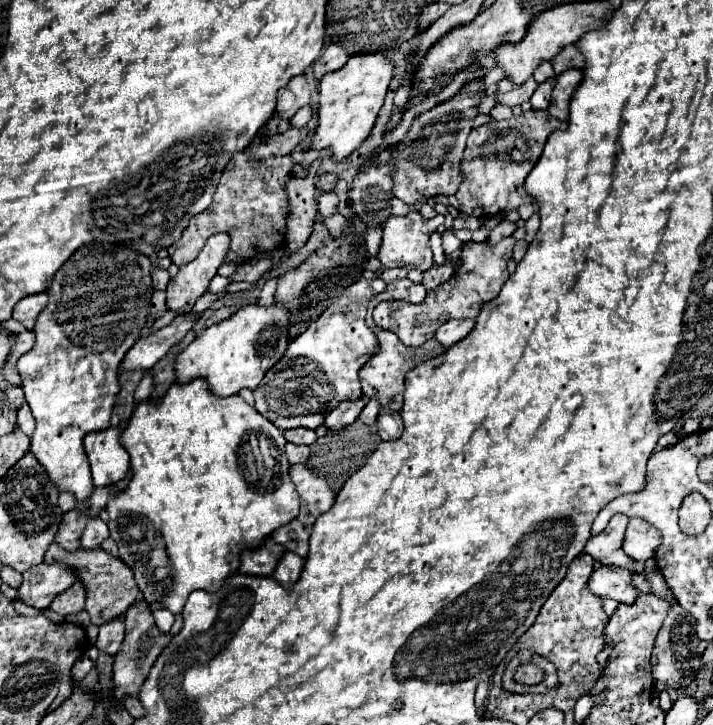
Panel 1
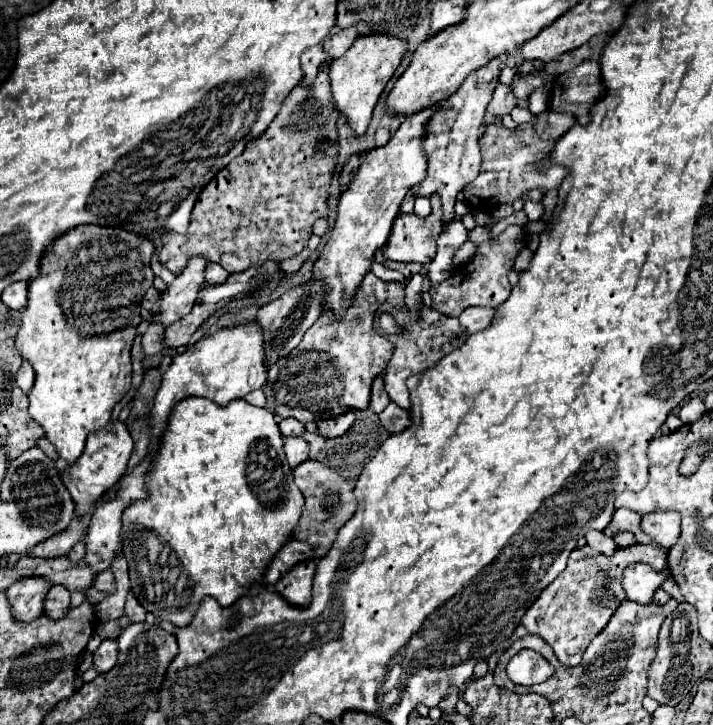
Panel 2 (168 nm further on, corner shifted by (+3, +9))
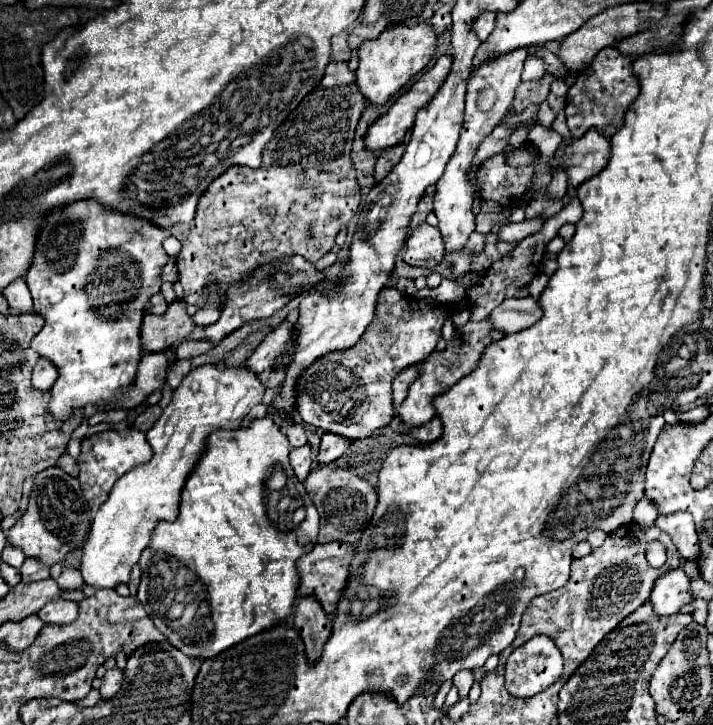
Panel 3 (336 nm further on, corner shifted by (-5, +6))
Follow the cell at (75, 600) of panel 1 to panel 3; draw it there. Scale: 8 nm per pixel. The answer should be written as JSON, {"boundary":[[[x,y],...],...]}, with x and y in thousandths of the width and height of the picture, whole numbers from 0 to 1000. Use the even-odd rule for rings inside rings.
{"boundary":[[[90,825],[73,828],[53,841],[53,850],[65,861],[101,861],[101,858],[107,858],[109,847],[112,847],[109,830],[90,828]]]}

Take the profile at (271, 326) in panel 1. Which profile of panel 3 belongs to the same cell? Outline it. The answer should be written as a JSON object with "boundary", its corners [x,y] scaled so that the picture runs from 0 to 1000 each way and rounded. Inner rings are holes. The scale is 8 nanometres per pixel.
{"boundary":[[[286,502],[258,519],[222,582],[205,596],[216,621],[213,634],[180,648],[160,668],[154,687],[140,698],[129,717],[126,742],[118,753],[112,778],[121,806],[163,811],[168,803],[182,800],[182,786],[208,753],[219,720],[247,714],[252,676],[278,637],[292,599],[300,590],[334,590],[351,563],[367,554],[370,541],[373,532],[345,505],[303,508],[303,502]]]}

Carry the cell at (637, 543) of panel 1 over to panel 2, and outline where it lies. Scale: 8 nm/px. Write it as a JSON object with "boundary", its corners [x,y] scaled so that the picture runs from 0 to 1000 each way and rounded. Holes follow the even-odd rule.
{"boundary":[[[920,705],[900,713],[900,732],[912,738],[926,754],[940,757],[954,741],[954,708]]]}

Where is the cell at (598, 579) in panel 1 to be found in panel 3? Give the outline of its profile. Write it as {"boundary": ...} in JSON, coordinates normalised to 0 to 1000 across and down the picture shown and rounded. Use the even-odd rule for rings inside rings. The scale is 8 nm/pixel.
{"boundary":[[[951,783],[920,797],[912,819],[912,830],[920,847],[948,847],[954,836],[965,833],[968,828],[968,797],[959,792],[959,786]]]}

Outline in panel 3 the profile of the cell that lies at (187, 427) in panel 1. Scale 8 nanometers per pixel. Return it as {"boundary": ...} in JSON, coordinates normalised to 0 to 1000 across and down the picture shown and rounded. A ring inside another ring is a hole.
{"boundary":[[[376,574],[351,579],[348,588],[331,593],[297,593],[281,637],[261,659],[247,717],[219,723],[210,750],[194,775],[199,800],[191,825],[236,886],[258,902],[300,908],[311,897],[407,850],[421,803],[415,772],[443,753],[449,712],[432,679],[421,676],[404,626],[407,610],[401,599]],[[387,651],[401,657],[401,668],[381,676],[376,662]]]}

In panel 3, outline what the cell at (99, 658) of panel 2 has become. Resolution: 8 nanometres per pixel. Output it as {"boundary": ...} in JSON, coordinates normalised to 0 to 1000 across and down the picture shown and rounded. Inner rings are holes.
{"boundary":[[[163,919],[157,924],[151,924],[146,930],[146,935],[140,938],[140,957],[143,963],[157,963],[165,952],[168,952],[168,943],[171,943],[171,924]]]}

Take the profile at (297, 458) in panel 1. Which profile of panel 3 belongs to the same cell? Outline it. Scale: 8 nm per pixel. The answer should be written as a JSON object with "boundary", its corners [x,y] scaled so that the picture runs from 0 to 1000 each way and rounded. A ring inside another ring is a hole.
{"boundary":[[[435,612],[421,615],[421,618],[410,618],[407,621],[407,640],[412,646],[412,654],[421,665],[429,662],[429,657],[435,654],[438,646],[438,623],[435,623]]]}

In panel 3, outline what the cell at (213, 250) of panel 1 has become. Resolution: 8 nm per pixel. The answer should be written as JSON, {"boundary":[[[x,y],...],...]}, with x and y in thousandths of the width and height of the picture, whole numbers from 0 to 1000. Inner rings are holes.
{"boundary":[[[244,414],[227,436],[202,436],[199,480],[208,486],[233,483],[241,474],[258,472],[272,455],[272,441],[261,428],[258,414]]]}

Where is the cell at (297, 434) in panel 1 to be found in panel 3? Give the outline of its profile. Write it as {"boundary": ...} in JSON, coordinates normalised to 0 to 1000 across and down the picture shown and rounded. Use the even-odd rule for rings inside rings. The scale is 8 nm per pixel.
{"boundary":[[[421,585],[407,588],[404,596],[401,596],[401,601],[404,601],[410,618],[418,618],[418,615],[426,615],[429,612],[429,596],[426,596],[426,590]]]}

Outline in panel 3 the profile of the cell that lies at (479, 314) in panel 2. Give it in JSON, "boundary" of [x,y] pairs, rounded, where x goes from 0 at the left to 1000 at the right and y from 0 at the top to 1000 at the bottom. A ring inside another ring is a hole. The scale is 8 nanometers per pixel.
{"boundary":[[[741,408],[707,414],[696,428],[690,428],[690,436],[684,436],[684,441],[690,444],[690,450],[696,450],[696,455],[718,461],[746,450],[752,441],[757,441],[757,436],[760,428],[755,425],[752,411]]]}

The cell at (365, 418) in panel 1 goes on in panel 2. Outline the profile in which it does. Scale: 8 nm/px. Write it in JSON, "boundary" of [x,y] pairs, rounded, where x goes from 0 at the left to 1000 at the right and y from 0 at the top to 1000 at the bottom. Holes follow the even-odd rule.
{"boundary":[[[527,520],[525,523],[525,531],[522,531],[522,553],[519,553],[519,564],[525,567],[525,570],[533,570],[533,567],[539,567],[539,561],[547,556],[547,548],[544,548],[544,542],[539,539],[539,526],[536,526],[536,520]]]}

